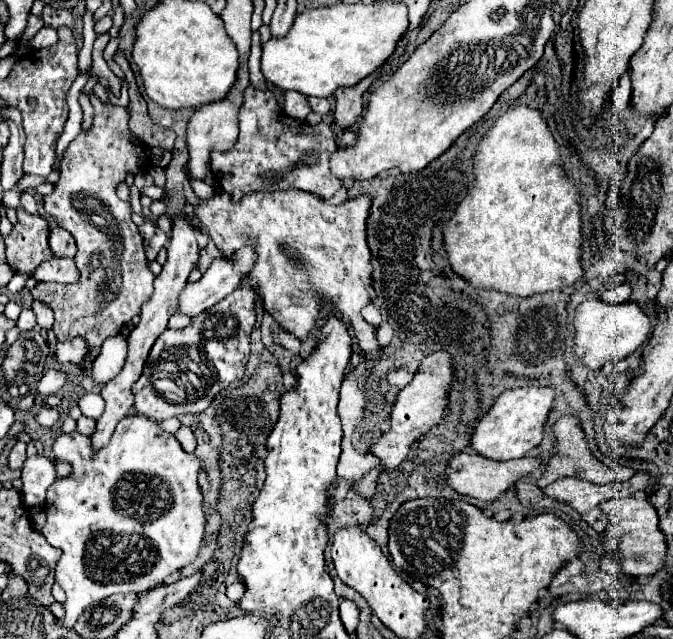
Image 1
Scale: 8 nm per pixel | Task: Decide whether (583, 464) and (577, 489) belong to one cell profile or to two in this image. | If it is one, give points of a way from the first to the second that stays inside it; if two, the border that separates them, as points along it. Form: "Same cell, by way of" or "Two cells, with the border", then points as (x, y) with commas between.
Two cells, with the border (542, 489), (548, 486), (548, 484), (565, 477), (587, 480), (589, 483), (602, 485), (609, 484), (610, 482), (627, 482), (635, 473)

